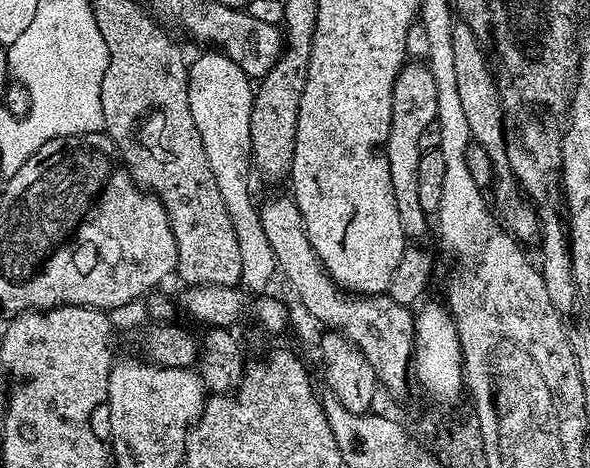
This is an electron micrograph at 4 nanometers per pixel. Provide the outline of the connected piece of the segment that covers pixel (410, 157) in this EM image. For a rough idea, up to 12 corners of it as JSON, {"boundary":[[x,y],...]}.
{"boundary":[[404,62],[393,85],[386,152],[397,218],[419,241],[418,141],[435,122],[437,81]]}

